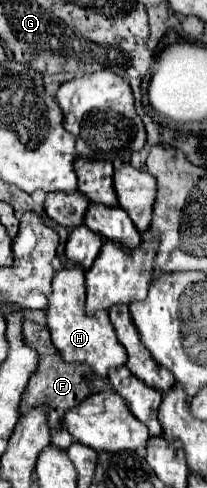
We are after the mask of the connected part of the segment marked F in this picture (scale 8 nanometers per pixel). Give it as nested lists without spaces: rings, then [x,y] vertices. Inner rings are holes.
[[[25,320],[23,322],[23,342],[39,354],[39,366],[31,374],[29,384],[27,384],[27,388],[21,396],[19,414],[27,414],[29,410],[33,410],[37,406],[43,406],[47,402],[47,424],[49,424],[49,430],[51,430],[51,446],[55,446],[59,450],[65,450],[65,446],[69,446],[69,442],[73,442],[73,438],[65,430],[63,414],[65,414],[67,408],[77,406],[85,396],[91,394],[91,388],[85,382],[85,374],[89,370],[85,370],[85,366],[69,366],[67,362],[61,362],[61,356],[57,354],[57,348],[51,344],[47,326],[39,326],[31,320]]]

